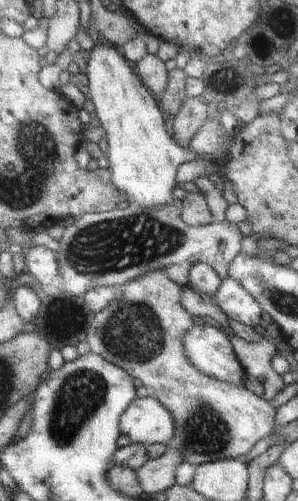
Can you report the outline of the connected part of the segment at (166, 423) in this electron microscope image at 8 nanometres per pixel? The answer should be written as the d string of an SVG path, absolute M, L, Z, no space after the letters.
M153 395L135 398L119 420L120 433L136 444L168 445L174 434L171 413Z

